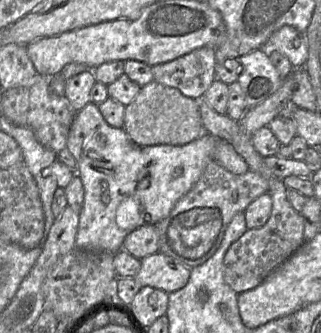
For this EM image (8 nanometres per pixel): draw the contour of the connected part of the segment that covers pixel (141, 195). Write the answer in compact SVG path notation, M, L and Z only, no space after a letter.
M89 103L82 110L76 113L72 125L69 130L67 145L66 148L72 154L77 162L77 176L82 181L84 188L84 202L82 209L79 215L79 224L78 230L75 239L75 247L80 250L90 251L90 252L108 252L108 253L116 253L123 247L123 242L125 237L130 234L135 229L146 225L156 225L163 219L165 219L177 201L182 198L199 180L203 170L206 165L214 160L214 151L217 145L217 142L222 139L218 139L215 136L205 132L198 139L185 144L185 145L153 145L153 146L140 146L135 144L127 135L124 128L114 128L108 125L108 123L104 120L99 108L98 104Z

